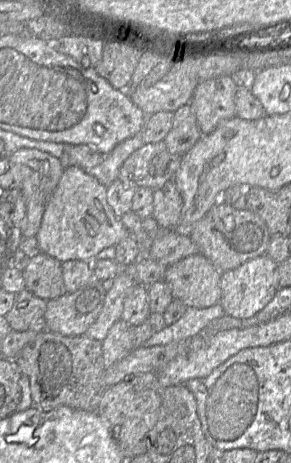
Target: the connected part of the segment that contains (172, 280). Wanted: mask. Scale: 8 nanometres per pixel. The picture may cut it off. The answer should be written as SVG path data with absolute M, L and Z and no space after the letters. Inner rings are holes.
M200 253L189 255L166 267L163 281L166 282L173 298L181 300L187 307L208 308L220 304L222 272Z

